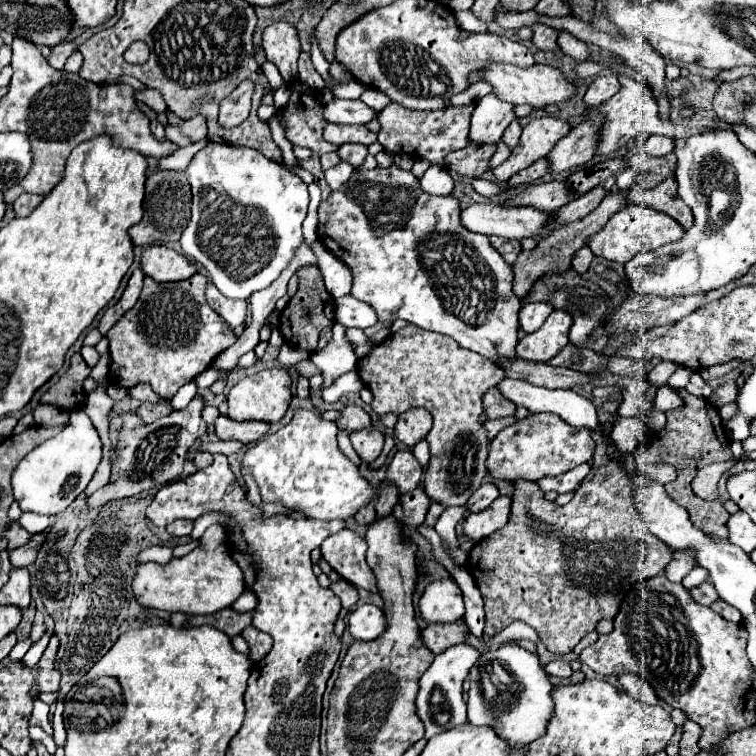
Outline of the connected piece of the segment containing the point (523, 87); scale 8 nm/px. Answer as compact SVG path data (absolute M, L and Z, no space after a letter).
M489 63L489 65L479 69L479 79L489 83L493 93L501 101L507 101L511 105L527 103L535 109L543 109L547 105L561 103L575 93L575 87L571 83L567 83L563 73L559 69L549 67L549 65L533 65L529 69L521 69L521 67L515 67L515 65L509 65L509 63Z

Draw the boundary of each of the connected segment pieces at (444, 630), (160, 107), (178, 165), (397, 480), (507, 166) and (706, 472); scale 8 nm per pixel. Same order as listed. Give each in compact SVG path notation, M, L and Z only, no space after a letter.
M455 621L453 625L427 625L427 629L421 633L423 643L435 653L443 653L445 649L465 643L467 637L467 623L465 621Z
M147 87L147 91L145 91L145 89L143 89L143 91L135 91L135 101L145 103L147 107L151 107L151 109L157 111L157 113L165 113L165 109L167 109L167 105L165 105L163 97L159 95L159 91L149 89L149 87Z
M209 137L190 144L186 147L179 148L175 153L161 158L158 164L158 169L185 171L193 156L209 143Z
M409 449L397 451L391 465L387 467L387 481L397 487L399 494L404 494L413 490L421 481L421 465L413 457Z
M557 117L533 119L523 129L521 141L513 149L511 157L493 169L495 181L507 183L511 175L533 165L537 159L543 159L557 145L557 141L563 139L567 133L569 133L569 127L565 127L565 121L561 121Z
M727 461L727 463L711 463L703 469L697 471L695 479L691 481L691 489L697 497L701 499L707 499L707 501L713 501L717 499L717 481L721 479L721 475L733 465L733 461Z

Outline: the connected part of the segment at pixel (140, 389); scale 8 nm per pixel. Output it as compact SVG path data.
M137 385L133 389L129 389L129 395L137 401L151 401L151 403L157 403L161 401L161 397L149 387L149 385Z

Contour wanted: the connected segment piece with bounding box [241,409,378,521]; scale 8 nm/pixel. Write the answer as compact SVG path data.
M297 409L289 425L249 447L241 463L253 473L263 501L281 503L311 519L329 521L353 517L372 501L378 490L378 487L369 487L359 475L359 469L339 451L335 423L307 409Z

